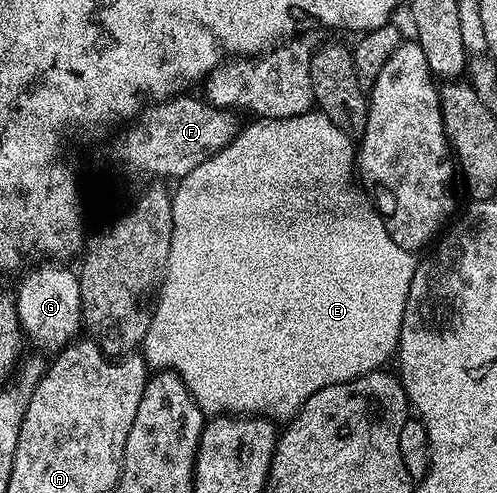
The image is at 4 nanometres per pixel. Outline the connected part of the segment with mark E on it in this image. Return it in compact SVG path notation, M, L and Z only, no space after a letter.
M312 109L303 115L284 119L256 118L248 127L246 124L234 141L221 149L221 153L209 157L209 161L201 161L197 169L178 180L176 187L179 188L174 188L171 196L173 233L169 245L169 265L153 307L151 324L141 344L141 354L152 368L174 371L179 375L204 416L229 414L289 421L299 412L301 405L317 393L317 389L380 370L386 364L383 362L396 354L417 259L412 252L402 251L397 241L389 237L384 216L380 212L378 215L374 205L363 196L364 188L353 174L356 152L352 136L341 133L341 129L337 129L337 125L333 125L333 121L329 121L322 111Z

